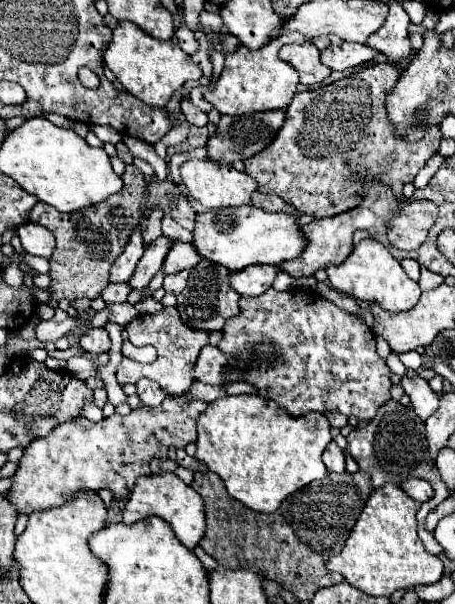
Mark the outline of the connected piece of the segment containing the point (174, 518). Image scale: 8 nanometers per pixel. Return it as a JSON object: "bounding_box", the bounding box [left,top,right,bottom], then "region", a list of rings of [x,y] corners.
{"bounding_box":[122,471,206,549],"region":[[[168,471],[158,473],[158,475],[142,475],[142,477],[138,477],[134,489],[130,491],[126,507],[122,511],[122,517],[124,517],[122,521],[132,523],[132,521],[138,521],[138,519],[144,519],[146,515],[158,515],[164,521],[168,521],[172,525],[176,537],[188,549],[198,545],[198,541],[202,539],[204,529],[206,529],[202,497],[196,491],[192,491],[192,487],[186,485],[178,475],[168,473]]]}

